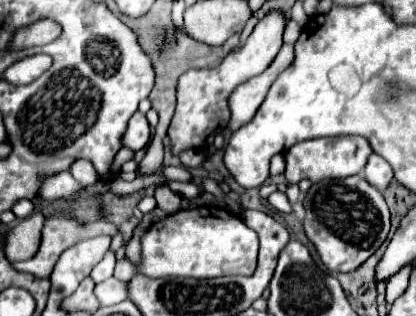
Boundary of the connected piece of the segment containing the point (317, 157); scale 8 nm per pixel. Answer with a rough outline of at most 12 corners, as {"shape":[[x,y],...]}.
{"shape":[[316,137],[284,153],[286,179],[358,175],[364,137]]}

